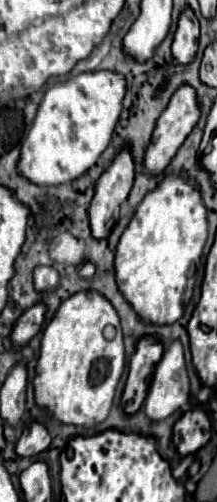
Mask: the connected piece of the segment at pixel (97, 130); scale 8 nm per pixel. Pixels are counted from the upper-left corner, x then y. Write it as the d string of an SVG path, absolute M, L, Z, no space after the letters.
M85 72L49 86L21 146L17 172L37 186L57 186L85 174L111 142L123 96L125 78L113 72Z

